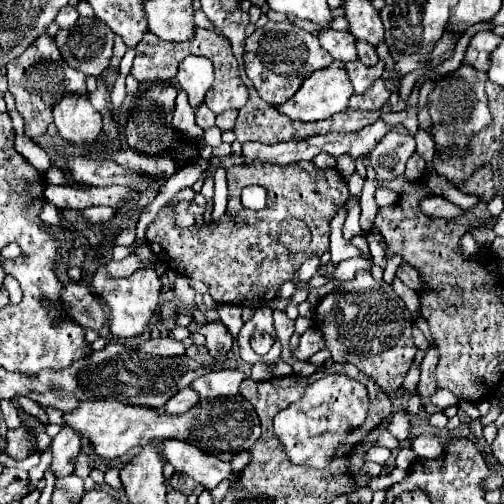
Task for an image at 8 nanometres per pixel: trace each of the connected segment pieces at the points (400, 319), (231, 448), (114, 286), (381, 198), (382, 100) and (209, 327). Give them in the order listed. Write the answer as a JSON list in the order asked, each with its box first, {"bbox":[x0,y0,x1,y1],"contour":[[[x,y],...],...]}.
[{"bbox":[312,270,416,394],"contour":[[[358,270],[356,276],[354,276],[354,280],[342,282],[336,290],[332,290],[330,294],[326,294],[316,304],[312,322],[322,332],[326,350],[330,352],[330,356],[332,356],[334,362],[350,362],[350,364],[354,364],[360,372],[364,372],[374,382],[378,382],[378,386],[386,394],[394,394],[402,386],[404,376],[406,376],[408,368],[414,362],[416,344],[412,342],[412,334],[410,334],[412,314],[406,308],[406,304],[402,304],[402,298],[398,302],[398,296],[396,296],[396,292],[392,290],[390,284],[386,284],[384,280],[374,280],[370,276],[370,272],[366,272],[366,270]]]},{"bbox":[64,394,262,462],"contour":[[[238,394],[200,400],[190,412],[182,416],[166,416],[154,412],[152,408],[118,404],[118,400],[86,400],[80,402],[74,412],[64,414],[64,426],[82,434],[82,438],[86,438],[94,446],[94,452],[108,460],[126,456],[130,450],[138,448],[138,444],[146,444],[146,440],[176,438],[194,444],[210,454],[218,454],[218,458],[230,462],[234,454],[248,450],[262,434],[258,414],[254,412],[252,404]]]},{"bbox":[92,266,160,338],"contour":[[[100,266],[96,270],[96,274],[94,274],[92,286],[94,286],[98,298],[110,310],[110,330],[112,330],[112,336],[130,338],[130,336],[140,336],[140,334],[146,332],[146,328],[150,326],[150,320],[156,314],[158,294],[160,294],[160,278],[158,278],[154,268],[136,270],[132,276],[116,280],[116,278],[108,278],[106,268]]]},{"bbox":[374,188,398,208],"contour":[[[376,188],[374,192],[374,198],[376,198],[376,204],[382,208],[382,206],[390,206],[398,200],[398,194],[392,192],[392,190],[386,190],[386,188]]]},{"bbox":[348,80,390,110],"contour":[[[376,80],[364,94],[352,96],[348,102],[348,108],[352,108],[352,110],[380,110],[386,104],[388,96],[390,96],[390,92],[386,90],[384,82]]]},{"bbox":[188,320,234,364],"contour":[[[195,320],[188,327],[190,332],[200,332],[206,336],[206,348],[210,352],[210,356],[218,362],[218,364],[226,364],[226,354],[232,348],[234,338],[230,336],[228,328],[222,322],[208,322],[205,326],[199,326]]]}]

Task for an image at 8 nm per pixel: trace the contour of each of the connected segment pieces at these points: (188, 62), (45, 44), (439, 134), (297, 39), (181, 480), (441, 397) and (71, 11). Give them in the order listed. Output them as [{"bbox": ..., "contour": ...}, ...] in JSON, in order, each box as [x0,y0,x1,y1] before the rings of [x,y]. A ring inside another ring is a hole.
[{"bbox":[176,56,214,112],"contour":[[[186,56],[178,66],[176,78],[180,82],[180,88],[188,94],[192,110],[196,112],[204,102],[204,96],[214,80],[214,70],[210,60],[204,56]]]},{"bbox":[8,34,86,138],"contour":[[[48,34],[38,36],[18,58],[8,62],[8,90],[10,94],[16,98],[16,110],[20,112],[20,116],[24,118],[24,134],[28,138],[38,138],[42,134],[46,134],[46,128],[52,124],[52,108],[54,104],[64,98],[66,94],[78,94],[78,96],[86,96],[86,76],[78,70],[68,68],[62,62],[60,50],[54,44],[54,38],[50,38]],[[52,60],[52,76],[36,76],[40,62]]]},{"bbox":[426,64,492,162],"contour":[[[460,64],[458,70],[434,82],[432,92],[428,94],[426,110],[432,120],[430,134],[432,134],[432,140],[436,142],[436,156],[442,162],[448,162],[452,158],[464,160],[468,152],[466,148],[470,144],[468,138],[472,138],[492,122],[492,112],[488,108],[488,98],[484,92],[486,82],[488,82],[488,74],[482,70],[470,68],[470,64]]]},{"bbox":[244,20,332,106],"contour":[[[290,20],[268,22],[266,26],[256,28],[256,32],[246,38],[246,50],[244,50],[246,76],[252,80],[260,98],[272,106],[282,104],[288,98],[292,98],[304,82],[302,76],[312,74],[314,70],[326,68],[330,64],[332,64],[330,54],[324,52],[318,38],[314,34],[294,26],[294,22],[290,22]]]},{"bbox":[170,472,204,494],"contour":[[[178,472],[172,474],[170,486],[184,492],[184,494],[202,494],[204,492],[204,488],[200,484],[196,484],[190,476],[184,476],[184,474],[178,474]]]},{"bbox":[433,388,458,409],"contour":[[[437,388],[433,396],[435,396],[435,405],[442,409],[458,405],[457,397],[449,390]]]},{"bbox":[56,6,78,28],"contour":[[[72,6],[62,8],[62,10],[58,12],[58,16],[56,16],[56,24],[58,24],[60,28],[70,28],[70,26],[74,26],[76,20],[78,20],[78,12],[76,12],[76,8],[72,8]]]}]

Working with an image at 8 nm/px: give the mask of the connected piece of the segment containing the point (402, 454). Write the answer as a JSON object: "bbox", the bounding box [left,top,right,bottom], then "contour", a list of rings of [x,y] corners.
{"bbox":[396,446,416,468],"contour":[[[406,446],[406,448],[400,448],[398,454],[396,454],[396,466],[398,468],[408,468],[412,462],[414,462],[416,454]]]}

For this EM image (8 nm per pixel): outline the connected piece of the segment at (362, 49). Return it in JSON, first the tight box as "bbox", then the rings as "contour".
{"bbox":[356,42,380,66],"contour":[[[356,42],[356,48],[358,48],[358,58],[364,66],[376,66],[376,62],[380,62],[378,54],[376,54],[376,48],[370,48],[370,44]]]}

